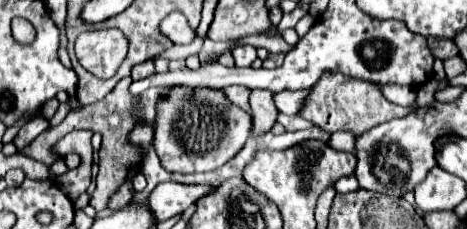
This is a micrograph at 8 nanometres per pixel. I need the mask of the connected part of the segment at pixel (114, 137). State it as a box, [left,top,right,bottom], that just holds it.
[20,77,138,209]

